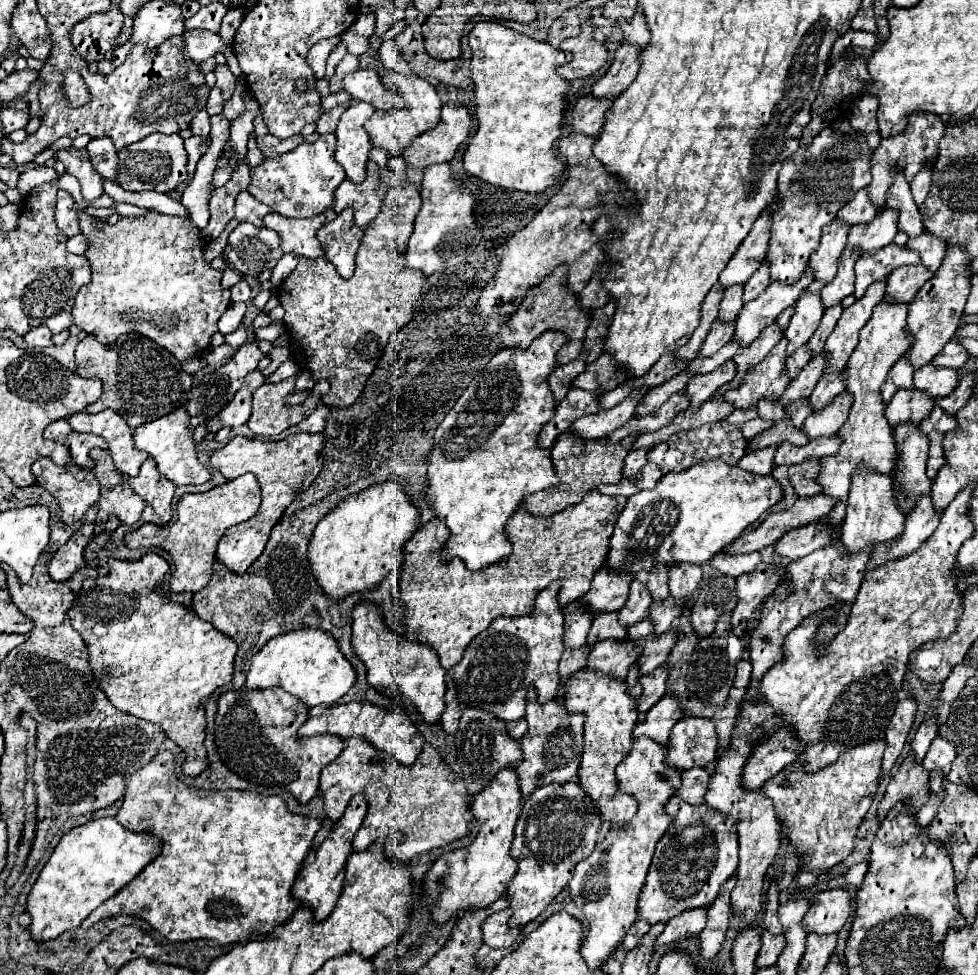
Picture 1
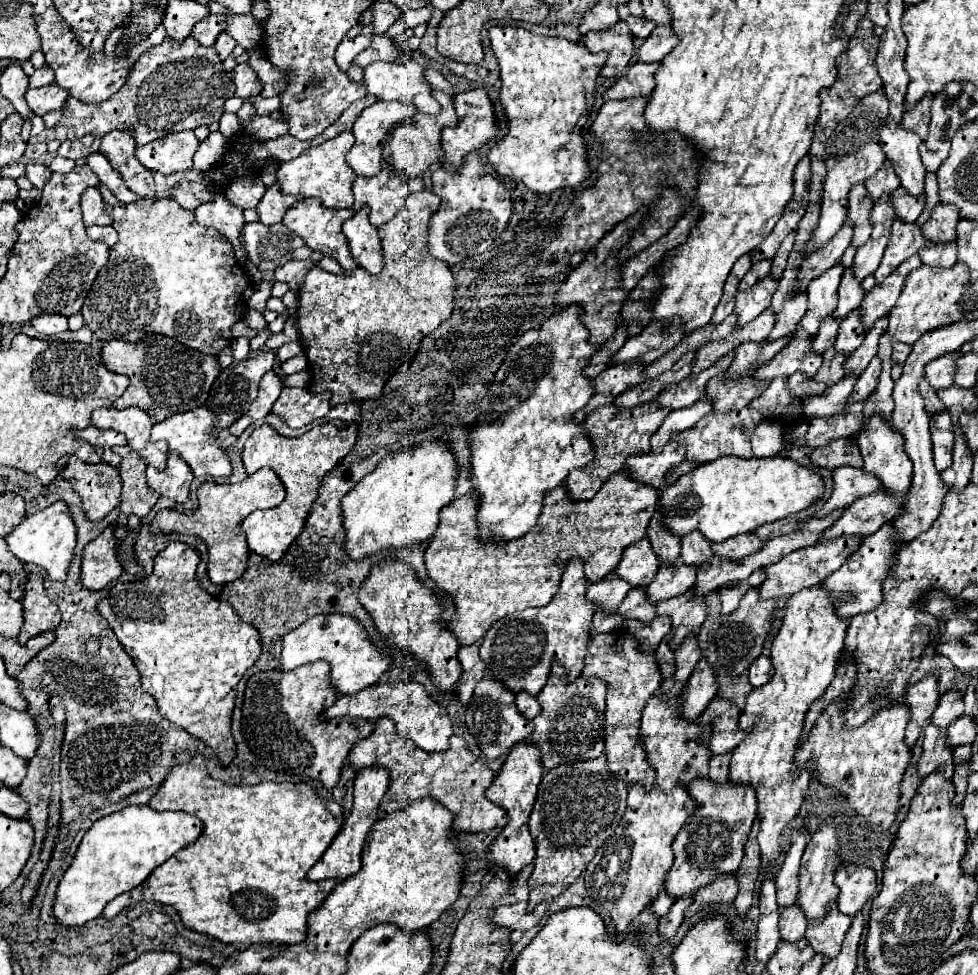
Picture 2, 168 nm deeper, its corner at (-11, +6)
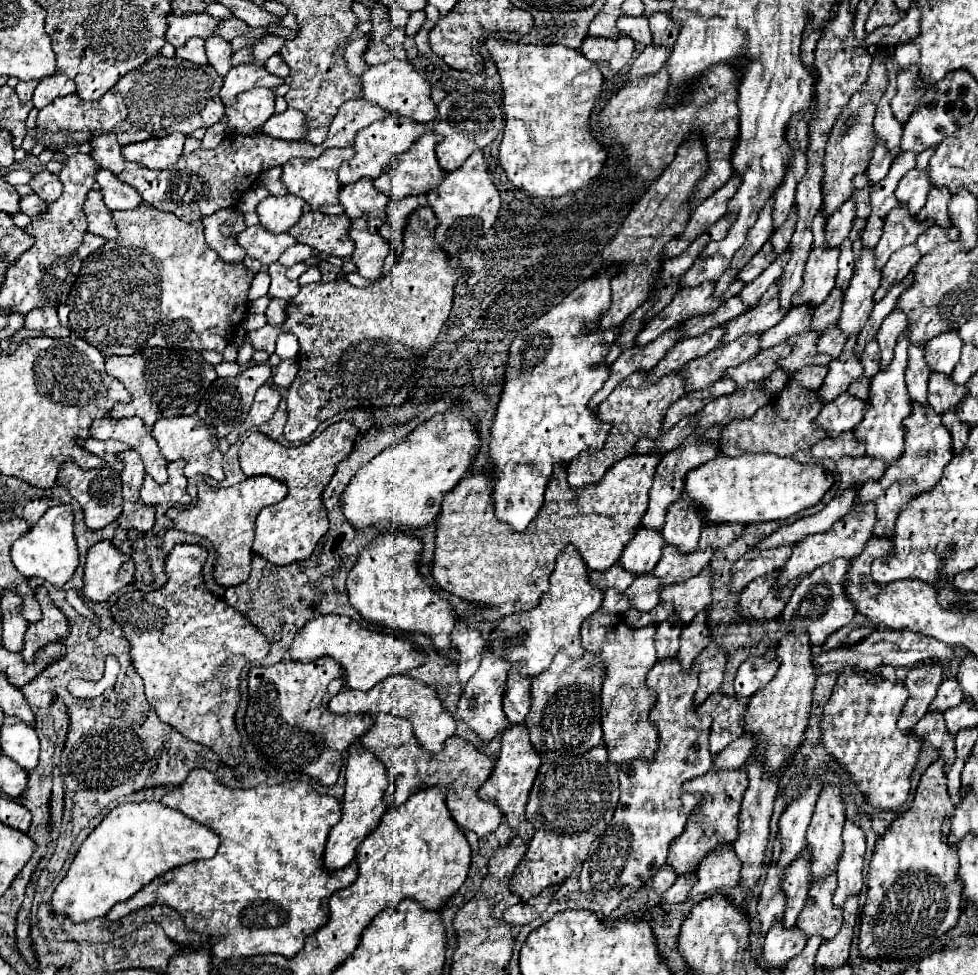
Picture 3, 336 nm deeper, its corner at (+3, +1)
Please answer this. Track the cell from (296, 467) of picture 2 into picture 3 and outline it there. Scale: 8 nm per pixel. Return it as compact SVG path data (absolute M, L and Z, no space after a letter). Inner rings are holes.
M340 421L330 425L314 441L300 447L284 447L258 431L246 437L240 447L242 471L246 475L270 475L288 485L288 497L282 503L260 511L256 519L254 553L262 555L274 565L306 561L312 555L320 537L328 531L328 513L322 501L322 491L334 477L338 463L352 453L358 433L358 427L348 421Z

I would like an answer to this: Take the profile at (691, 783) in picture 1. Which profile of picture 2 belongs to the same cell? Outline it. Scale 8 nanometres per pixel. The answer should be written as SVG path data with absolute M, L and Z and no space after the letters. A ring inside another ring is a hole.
M732 752L710 758L710 774L708 774L708 780L718 782L718 784L728 780L728 762L730 762L730 756L732 756Z

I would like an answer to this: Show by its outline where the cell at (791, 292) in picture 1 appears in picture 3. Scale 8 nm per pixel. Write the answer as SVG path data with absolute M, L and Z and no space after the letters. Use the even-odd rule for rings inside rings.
M846 199L846 203L842 203L842 207L838 207L838 211L834 211L828 217L828 225L826 225L826 245L828 247L838 247L842 243L842 239L850 233L854 217L856 217L856 203L854 199Z

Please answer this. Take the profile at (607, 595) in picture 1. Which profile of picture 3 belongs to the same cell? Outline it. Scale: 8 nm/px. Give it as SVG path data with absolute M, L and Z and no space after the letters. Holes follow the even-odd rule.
M640 527L634 539L626 545L626 551L620 557L620 563L624 565L626 571L634 575L644 575L650 573L658 559L662 557L662 549L666 547L664 535L660 535L654 529Z

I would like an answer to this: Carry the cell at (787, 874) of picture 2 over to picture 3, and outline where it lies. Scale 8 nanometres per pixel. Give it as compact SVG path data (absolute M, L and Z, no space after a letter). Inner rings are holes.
M812 779L806 791L794 799L780 817L780 841L782 841L782 855L778 861L780 871L786 871L794 857L806 845L806 829L812 819L812 811L818 799L820 789L824 783L820 779Z

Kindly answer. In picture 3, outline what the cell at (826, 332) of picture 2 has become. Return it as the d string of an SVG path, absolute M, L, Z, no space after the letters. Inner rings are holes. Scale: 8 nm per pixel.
M834 287L832 293L814 311L814 321L812 321L814 331L822 333L828 325L838 321L842 311L842 299L844 299L844 291L838 291L838 287Z

